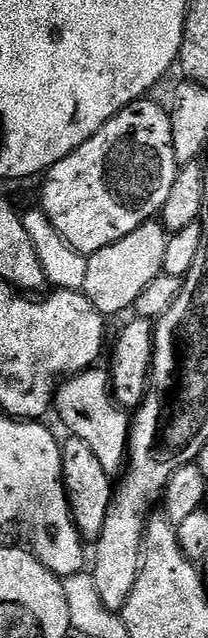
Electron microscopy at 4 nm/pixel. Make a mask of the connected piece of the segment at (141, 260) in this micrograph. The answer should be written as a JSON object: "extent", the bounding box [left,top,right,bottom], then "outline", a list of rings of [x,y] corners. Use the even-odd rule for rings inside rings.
{"extent":[82,220,168,316],"outline":[[[152,220],[141,224],[137,232],[121,236],[117,244],[109,244],[109,248],[101,248],[101,252],[90,255],[82,293],[87,295],[93,308],[97,308],[104,316],[119,314],[122,310],[130,311],[137,296],[141,296],[141,292],[145,292],[145,288],[149,288],[149,284],[153,284],[153,280],[157,280],[157,276],[163,273],[168,237],[162,221]]]}

